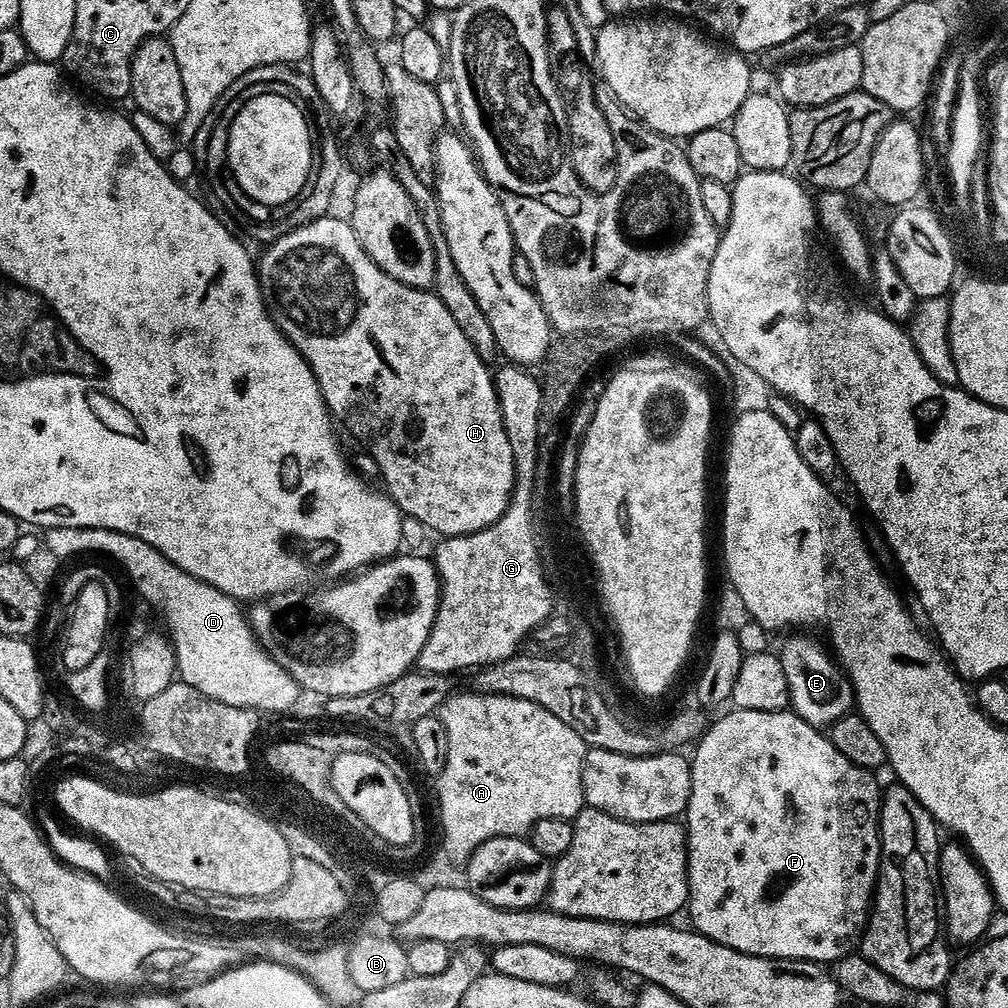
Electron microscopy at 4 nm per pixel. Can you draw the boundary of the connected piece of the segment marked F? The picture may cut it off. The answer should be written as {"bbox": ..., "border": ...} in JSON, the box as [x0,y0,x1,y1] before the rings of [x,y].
{"bbox":[686,710,884,966],"border":[[[732,710],[729,716],[724,716],[712,729],[705,731],[699,737],[695,745],[696,757],[691,757],[692,765],[692,793],[686,813],[686,831],[688,834],[688,907],[687,911],[692,912],[692,920],[695,931],[701,936],[708,937],[715,944],[721,944],[727,948],[733,948],[735,952],[750,954],[751,956],[761,956],[767,960],[811,960],[813,964],[821,966],[835,965],[836,961],[853,955],[861,943],[862,937],[870,924],[870,913],[874,907],[874,897],[876,894],[876,882],[880,874],[880,857],[884,854],[884,845],[880,839],[880,801],[882,799],[882,787],[875,780],[873,773],[866,768],[860,768],[850,758],[846,758],[834,747],[831,739],[821,729],[810,726],[800,716],[791,710],[782,712],[741,712]]]}

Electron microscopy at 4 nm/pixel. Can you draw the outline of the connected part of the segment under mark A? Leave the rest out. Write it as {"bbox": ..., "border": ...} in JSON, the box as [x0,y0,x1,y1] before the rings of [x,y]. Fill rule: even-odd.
{"bbox":[438,694,589,861],"border":[[[471,694],[472,696],[453,695],[451,700],[446,701],[438,715],[441,722],[446,726],[446,735],[450,737],[450,758],[446,760],[446,770],[438,778],[440,784],[440,820],[444,823],[443,847],[455,857],[457,861],[467,861],[487,840],[493,840],[499,836],[527,837],[532,828],[538,822],[546,818],[562,818],[563,820],[575,821],[576,817],[584,811],[584,787],[582,786],[582,770],[584,769],[584,759],[589,749],[586,747],[582,737],[566,722],[554,718],[550,710],[542,710],[542,706],[534,706],[534,702],[526,702],[518,698],[509,696],[482,696]]]}

